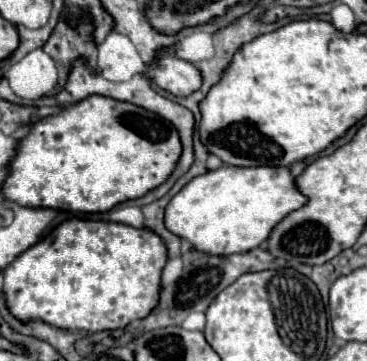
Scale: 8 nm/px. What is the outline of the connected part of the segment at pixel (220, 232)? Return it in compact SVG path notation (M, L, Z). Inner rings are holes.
M222 166L196 176L188 182L166 206L164 224L176 236L192 242L200 252L214 256L228 256L236 252L248 252L268 240L268 232L308 200L296 192L296 178L290 168L252 166L236 168Z

